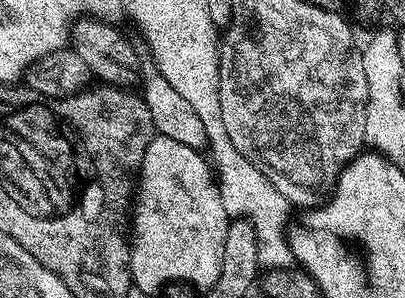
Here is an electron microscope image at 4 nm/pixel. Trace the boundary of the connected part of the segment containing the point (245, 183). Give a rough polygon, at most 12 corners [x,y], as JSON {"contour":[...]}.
{"contour":[[215,97],[205,125],[221,203],[257,235],[264,270],[293,265],[285,195],[233,147]]}

